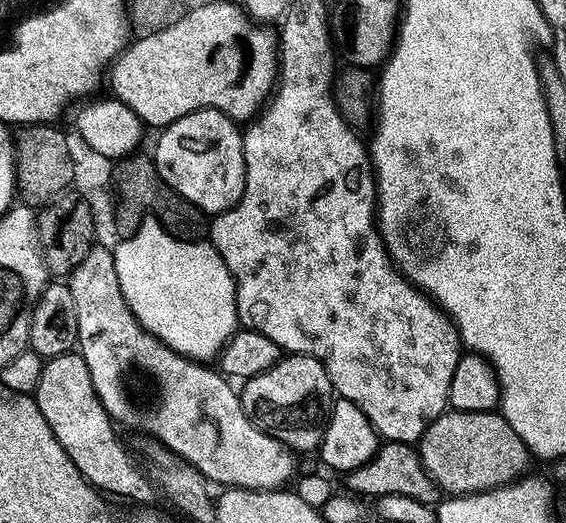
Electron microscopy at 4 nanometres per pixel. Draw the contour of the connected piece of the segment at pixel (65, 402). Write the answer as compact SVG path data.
M78 352L49 357L43 363L34 389L34 399L59 445L93 488L136 502L149 500L153 485L145 471L136 466L127 450L118 442L114 422L102 406L93 388L89 367Z

